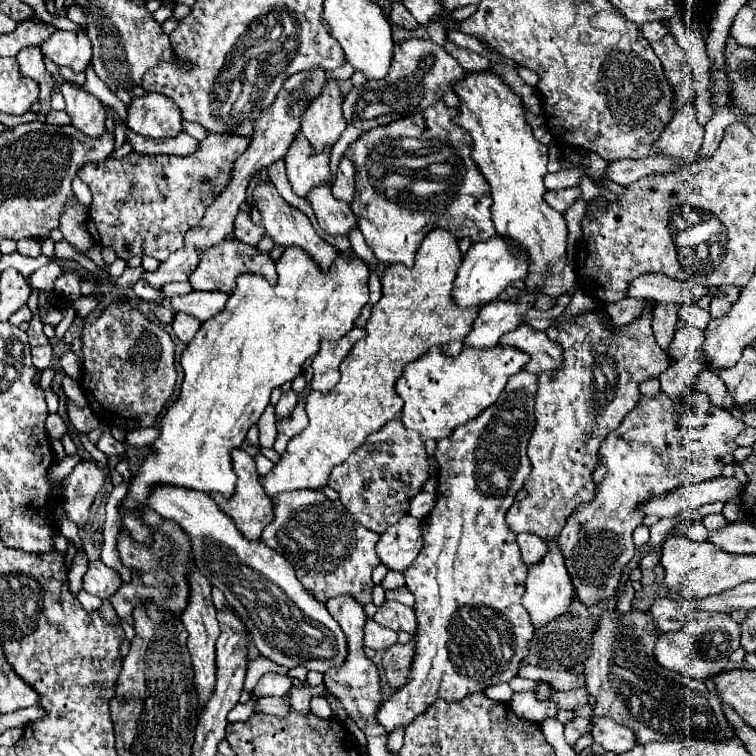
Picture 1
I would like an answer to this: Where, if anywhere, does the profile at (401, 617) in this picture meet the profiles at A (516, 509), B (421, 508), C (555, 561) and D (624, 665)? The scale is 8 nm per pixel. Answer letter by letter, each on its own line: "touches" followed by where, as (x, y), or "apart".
A: apart
B: apart
C: apart
D: apart

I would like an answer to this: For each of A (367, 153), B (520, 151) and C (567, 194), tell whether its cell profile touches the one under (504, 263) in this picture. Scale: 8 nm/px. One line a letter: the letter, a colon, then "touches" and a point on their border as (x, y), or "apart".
A: touches (485, 240)
B: touches (518, 246)
C: apart

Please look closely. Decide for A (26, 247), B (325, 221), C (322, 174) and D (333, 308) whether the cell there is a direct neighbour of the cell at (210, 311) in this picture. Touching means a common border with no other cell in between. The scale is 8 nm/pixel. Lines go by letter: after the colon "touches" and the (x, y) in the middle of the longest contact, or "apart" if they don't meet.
A: apart
B: apart
C: apart
D: touches (219, 312)

